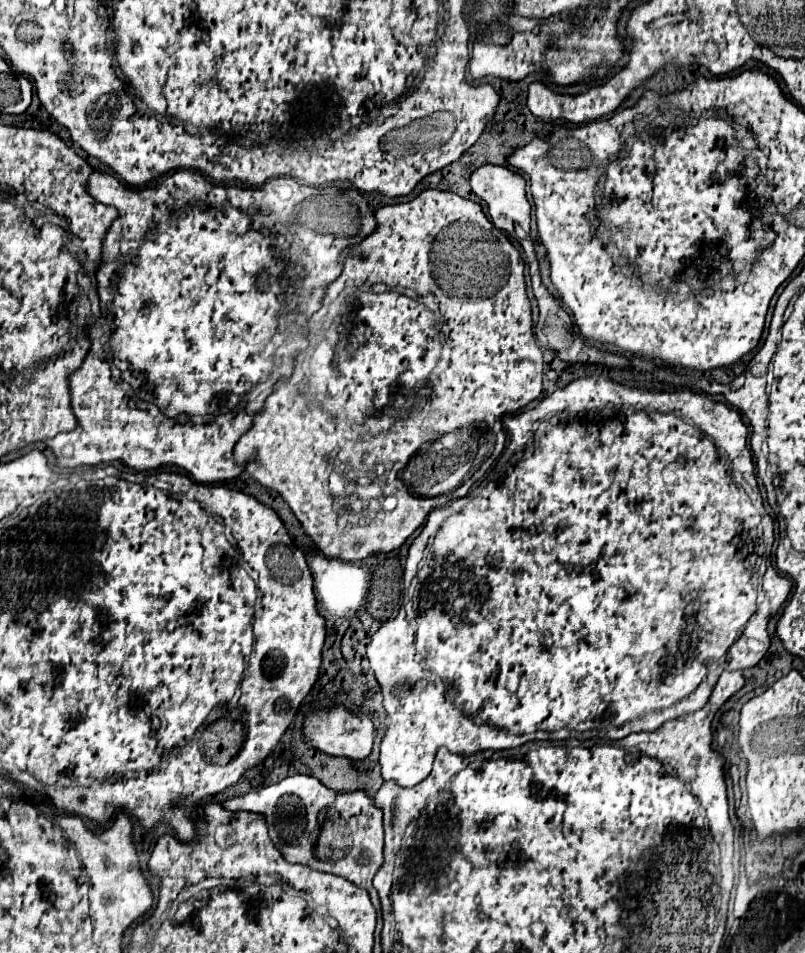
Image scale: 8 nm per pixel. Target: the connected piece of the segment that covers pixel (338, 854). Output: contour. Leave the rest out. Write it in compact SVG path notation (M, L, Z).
M296 774L278 784L250 792L238 798L228 798L222 804L230 812L254 812L266 818L268 834L286 862L306 864L318 872L342 876L356 886L364 886L370 894L372 906L380 912L380 900L372 886L372 878L382 866L382 812L364 790L340 794L326 788L314 776Z

